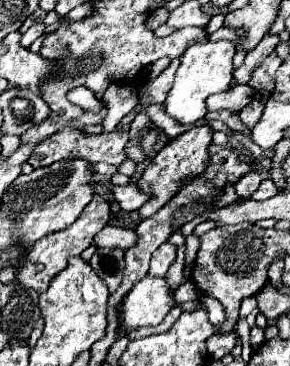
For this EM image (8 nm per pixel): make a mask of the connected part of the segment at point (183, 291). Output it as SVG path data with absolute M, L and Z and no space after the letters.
M185 282L177 288L175 292L175 300L177 304L183 304L183 302L189 302L189 300L197 300L197 286L191 284L191 282Z

